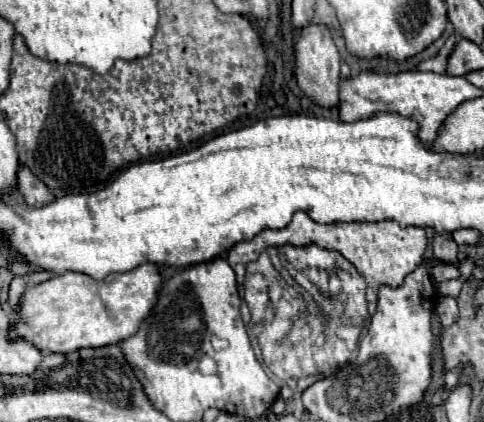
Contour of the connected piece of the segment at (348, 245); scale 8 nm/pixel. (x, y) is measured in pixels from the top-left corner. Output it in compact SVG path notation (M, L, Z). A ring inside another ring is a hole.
M296 212L292 222L286 228L282 228L282 230L262 230L260 234L256 234L256 238L252 238L248 242L240 242L234 248L230 248L226 260L232 266L232 270L236 272L238 284L242 284L242 280L244 280L244 270L246 270L248 262L256 260L262 250L266 250L270 246L282 246L282 244L292 244L292 246L316 244L320 248L338 250L366 278L366 282L368 282L366 296L368 296L368 302L374 304L376 302L376 290L378 290L380 284L402 286L404 278L416 266L422 264L424 252L426 252L426 246L428 246L428 236L426 236L424 228L416 228L416 226L400 228L392 220L384 220L384 222L332 222L332 224L318 224L308 214Z

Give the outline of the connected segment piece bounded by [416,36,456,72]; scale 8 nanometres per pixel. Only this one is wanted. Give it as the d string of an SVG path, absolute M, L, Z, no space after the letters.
M452 36L452 38L448 38L448 40L446 40L446 44L444 44L444 46L442 46L442 50L438 52L438 56L434 56L434 58L430 58L430 60L426 60L426 62L418 64L418 68L416 68L416 70L444 72L444 70L446 70L446 66L448 66L448 56L450 56L450 52L454 50L454 46L456 46L456 38Z

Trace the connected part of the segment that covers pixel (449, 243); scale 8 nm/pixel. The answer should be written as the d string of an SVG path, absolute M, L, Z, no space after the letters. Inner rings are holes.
M438 234L432 242L434 246L434 256L444 262L444 264L452 264L452 266L458 266L460 260L458 260L458 244L442 234Z

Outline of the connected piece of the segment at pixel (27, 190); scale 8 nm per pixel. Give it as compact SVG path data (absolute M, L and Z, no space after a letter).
M26 166L18 172L18 192L30 206L46 206L48 202L54 202L54 194Z

